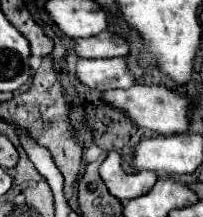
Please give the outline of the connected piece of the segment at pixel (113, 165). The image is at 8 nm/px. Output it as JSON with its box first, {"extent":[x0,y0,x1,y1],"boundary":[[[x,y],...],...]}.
{"extent":[99,151,157,201],"boundary":[[[109,151],[107,159],[101,163],[99,173],[109,187],[111,195],[115,195],[121,201],[131,201],[135,197],[145,195],[153,189],[157,181],[157,173],[139,169],[135,173],[123,169],[123,157],[117,151]]]}

